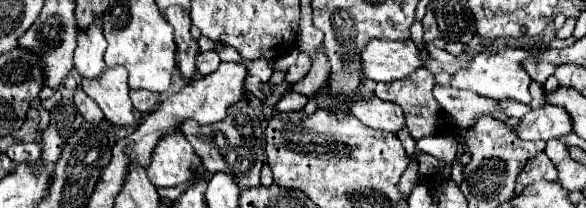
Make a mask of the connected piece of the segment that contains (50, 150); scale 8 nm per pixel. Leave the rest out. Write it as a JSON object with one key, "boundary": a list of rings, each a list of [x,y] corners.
{"boundary":[[[49,127],[45,133],[43,133],[43,153],[41,153],[41,159],[45,163],[55,163],[61,155],[61,145],[63,145],[63,139],[59,137],[59,133]]]}

